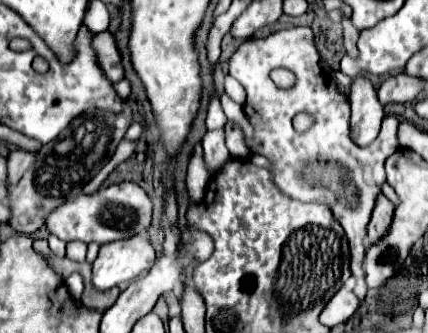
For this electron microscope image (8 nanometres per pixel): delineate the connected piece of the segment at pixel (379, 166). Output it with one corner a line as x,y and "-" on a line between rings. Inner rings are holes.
291,27
271,33
265,39
245,41
229,59
229,75
235,77
247,91
243,109
255,129
251,149
273,163
271,173
281,191
301,201
325,203
343,225
351,247
351,271
357,277
355,293
363,299
367,293
361,269
365,251
363,237
367,233
367,219
371,217
375,195
381,191
381,183
385,181
385,159
399,149
399,119
395,115
385,117
381,133
371,147
357,147
351,141
350,105
337,93
333,79
319,67
319,53
309,27
-
275,67
293,71
297,77
295,87
275,87
269,77
-
299,111
307,111
315,117
315,125
303,135
295,133
291,125
293,115

